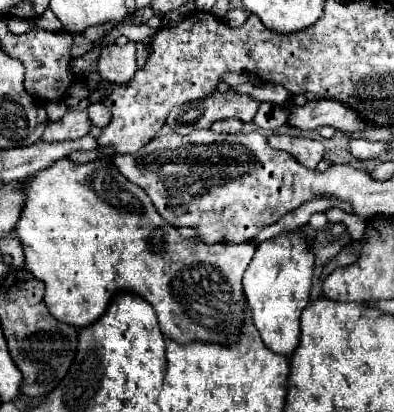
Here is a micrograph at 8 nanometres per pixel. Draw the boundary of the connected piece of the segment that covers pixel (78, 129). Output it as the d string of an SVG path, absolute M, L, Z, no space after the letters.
M69 109L59 121L49 121L43 133L43 139L51 141L65 141L65 139L79 139L87 135L91 129L91 119L87 111L79 109Z

